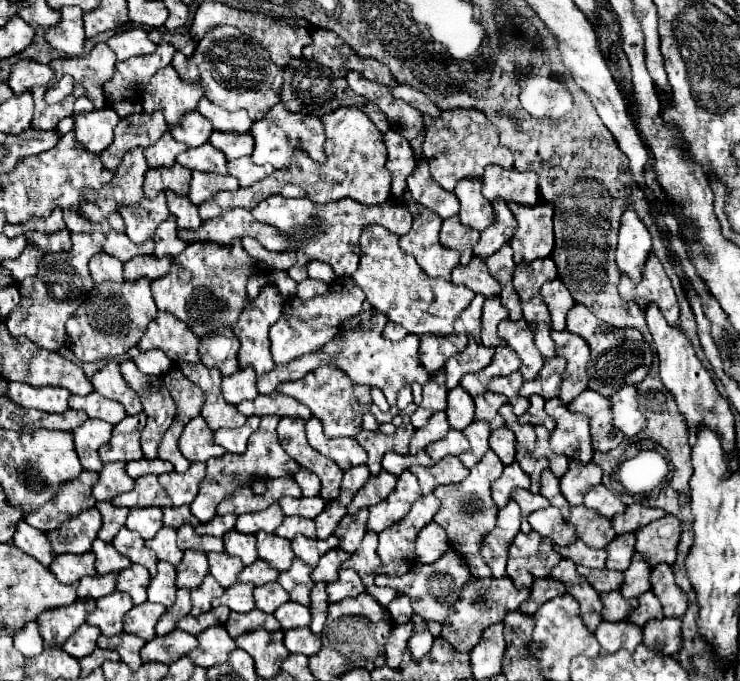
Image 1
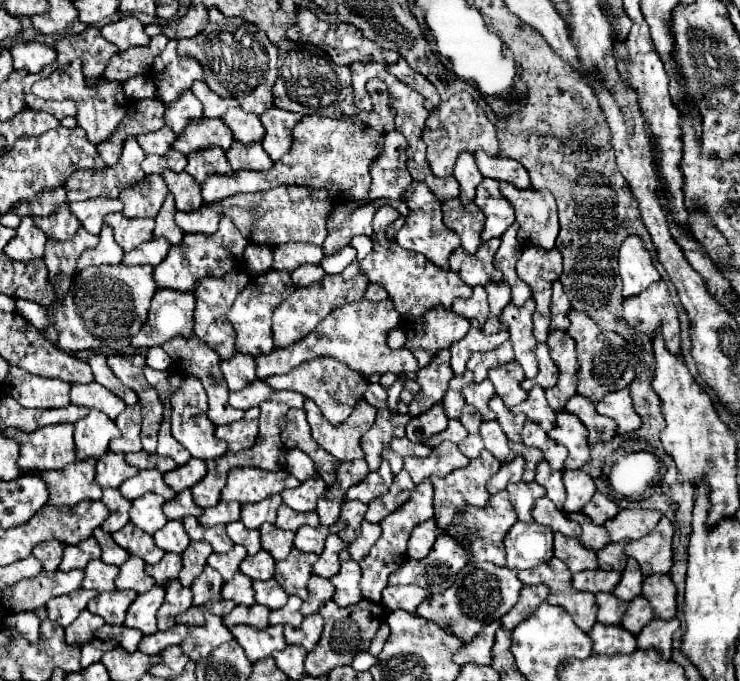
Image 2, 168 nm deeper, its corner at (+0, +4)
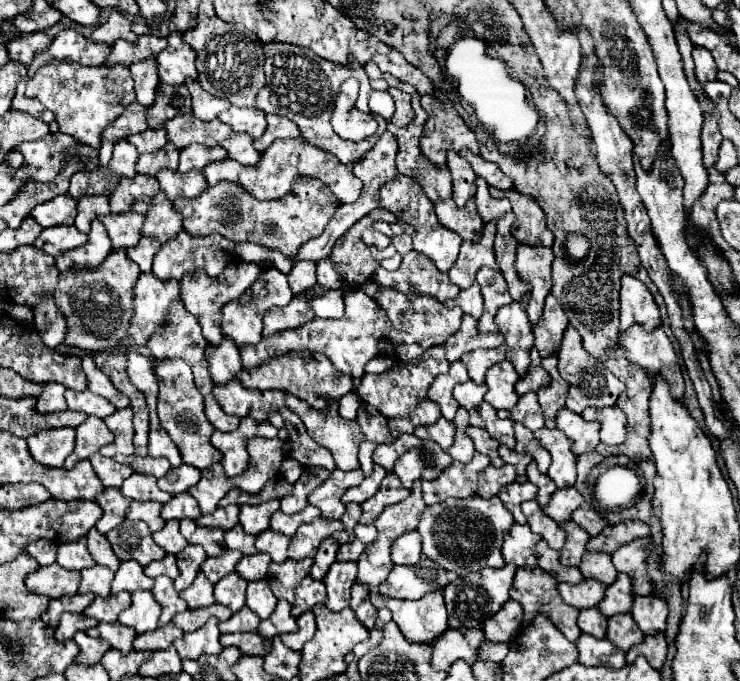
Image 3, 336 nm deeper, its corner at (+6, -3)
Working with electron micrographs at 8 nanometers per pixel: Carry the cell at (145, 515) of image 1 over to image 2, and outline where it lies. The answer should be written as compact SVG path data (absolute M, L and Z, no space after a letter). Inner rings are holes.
M144 494L142 498L132 500L130 522L148 534L158 532L168 522L162 512L164 502L166 500L162 500L162 496L158 494Z

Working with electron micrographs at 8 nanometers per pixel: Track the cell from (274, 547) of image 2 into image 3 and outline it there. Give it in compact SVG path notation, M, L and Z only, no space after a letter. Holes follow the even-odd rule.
M266 529L256 537L256 549L262 553L268 553L274 563L284 563L288 559L286 555L288 543L290 543L290 537L274 529Z

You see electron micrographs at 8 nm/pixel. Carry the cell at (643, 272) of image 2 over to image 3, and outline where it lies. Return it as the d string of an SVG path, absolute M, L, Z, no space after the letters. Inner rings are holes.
M626 275L622 277L620 289L620 331L624 333L632 325L642 325L650 333L658 329L662 321L658 305L654 303L648 287L642 281Z

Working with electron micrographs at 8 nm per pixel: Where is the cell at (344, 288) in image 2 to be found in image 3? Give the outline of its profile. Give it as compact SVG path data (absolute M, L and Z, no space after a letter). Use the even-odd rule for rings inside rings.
M296 295L288 307L272 307L268 315L264 315L264 335L268 337L284 329L300 327L310 319L314 319L314 315L308 311L308 299L304 299L304 295Z

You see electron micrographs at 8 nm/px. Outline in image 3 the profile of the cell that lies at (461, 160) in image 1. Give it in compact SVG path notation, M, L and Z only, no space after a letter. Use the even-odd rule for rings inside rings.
M424 95L422 107L428 113L428 121L424 125L420 149L432 163L446 165L446 153L450 149L460 151L466 147L478 155L476 135L470 127L466 127L452 101L440 101L432 95Z

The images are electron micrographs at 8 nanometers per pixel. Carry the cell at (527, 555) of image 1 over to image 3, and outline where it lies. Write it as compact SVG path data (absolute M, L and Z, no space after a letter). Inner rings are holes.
M514 523L504 535L502 555L506 563L516 563L516 567L536 567L536 557L532 557L532 547L540 541L528 525Z

